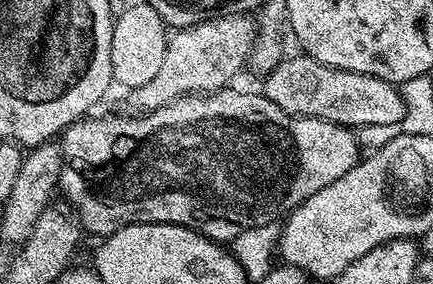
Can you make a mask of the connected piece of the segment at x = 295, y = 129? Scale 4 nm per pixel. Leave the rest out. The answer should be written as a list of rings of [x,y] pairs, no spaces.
[[[222,89],[212,93],[199,95],[185,95],[181,99],[169,103],[168,107],[160,107],[148,113],[138,114],[136,117],[125,115],[105,115],[102,119],[94,117],[82,117],[70,127],[65,128],[59,139],[61,154],[67,160],[68,165],[62,166],[59,180],[59,191],[64,202],[68,203],[75,212],[75,218],[86,232],[89,231],[96,237],[104,237],[123,229],[127,225],[136,223],[170,223],[171,225],[183,225],[192,231],[198,231],[201,235],[213,239],[216,243],[229,245],[233,242],[234,232],[225,231],[225,227],[233,227],[242,231],[248,227],[262,227],[268,223],[277,223],[282,217],[288,216],[293,208],[299,206],[307,197],[311,197],[319,189],[339,181],[347,169],[351,169],[359,162],[357,147],[359,139],[350,128],[338,127],[331,121],[312,119],[302,115],[288,115],[275,101],[271,101],[263,93],[257,95],[253,91],[233,91],[234,89]]]

